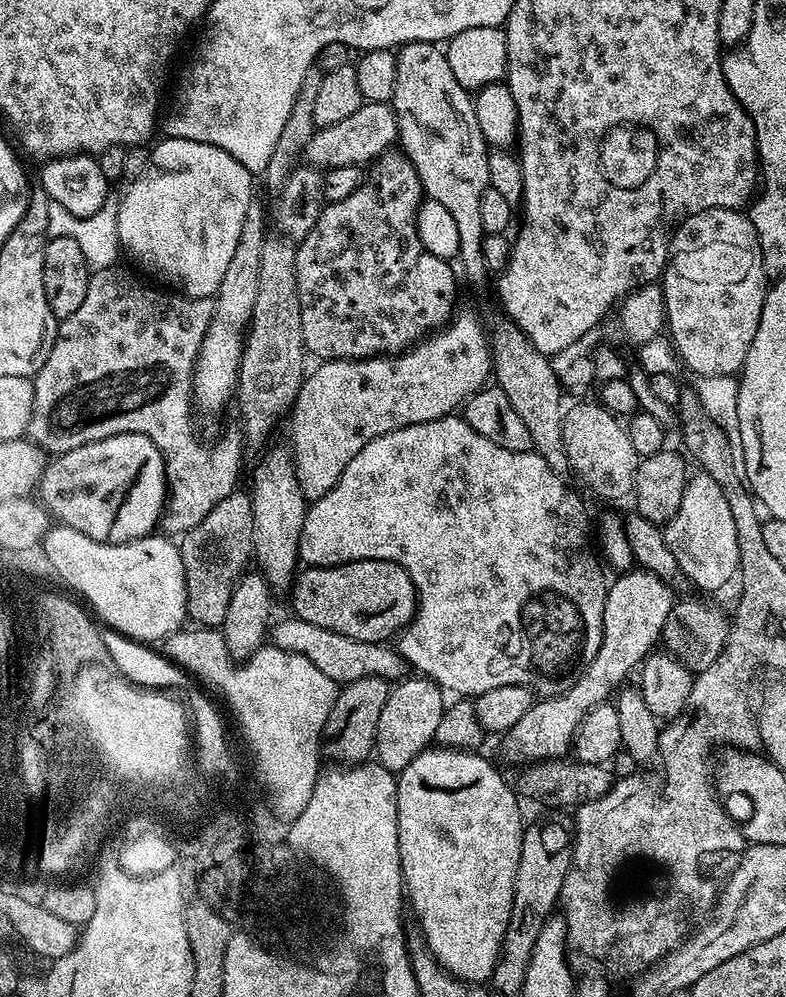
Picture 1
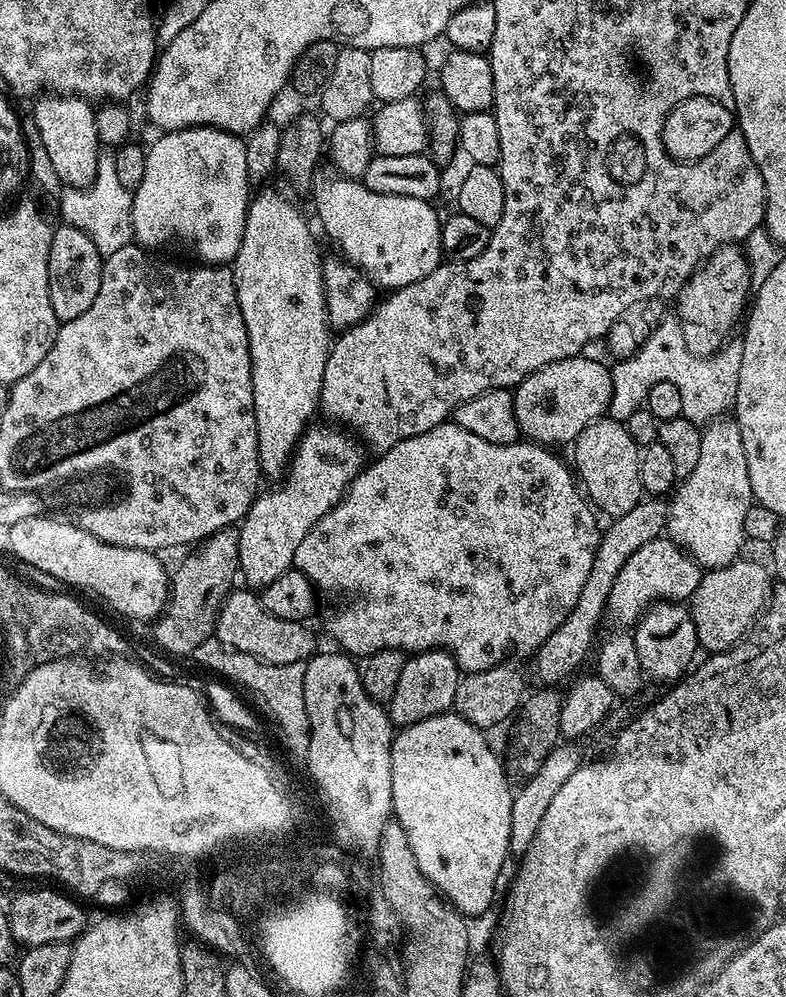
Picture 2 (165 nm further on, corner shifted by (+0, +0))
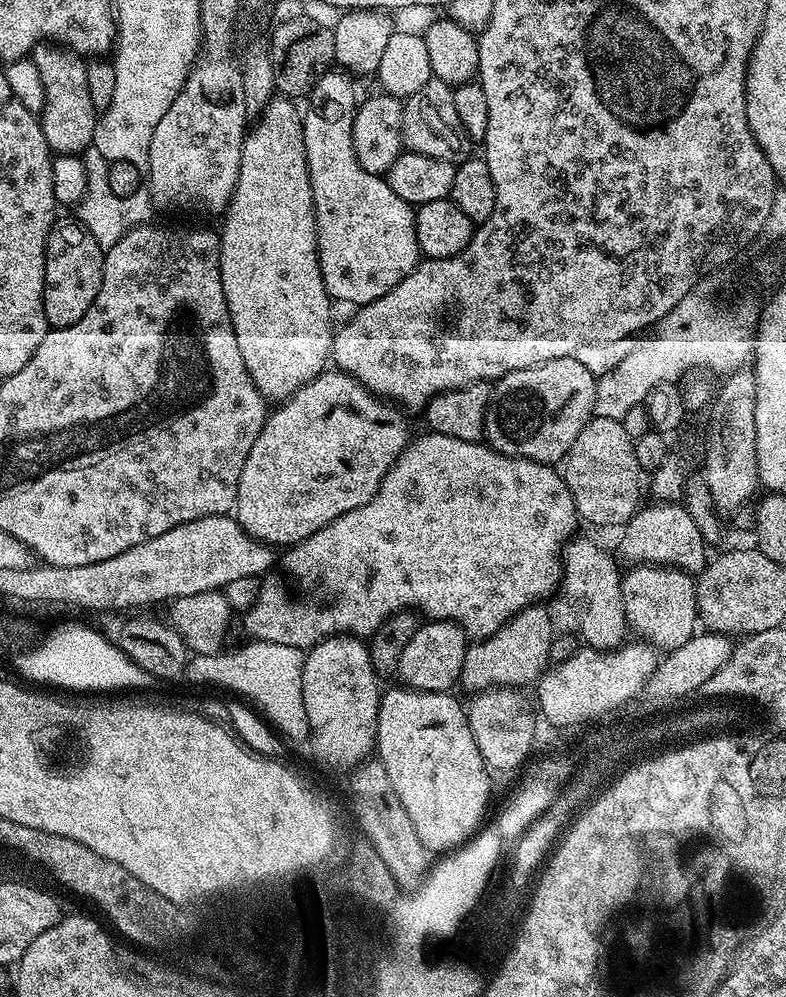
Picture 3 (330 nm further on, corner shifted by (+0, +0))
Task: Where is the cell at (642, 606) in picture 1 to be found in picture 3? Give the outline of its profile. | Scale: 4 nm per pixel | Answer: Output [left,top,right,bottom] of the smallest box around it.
[620,503,710,574]

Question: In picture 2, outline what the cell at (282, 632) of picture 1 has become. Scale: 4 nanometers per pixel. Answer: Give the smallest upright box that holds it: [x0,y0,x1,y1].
[214,591,317,664]

